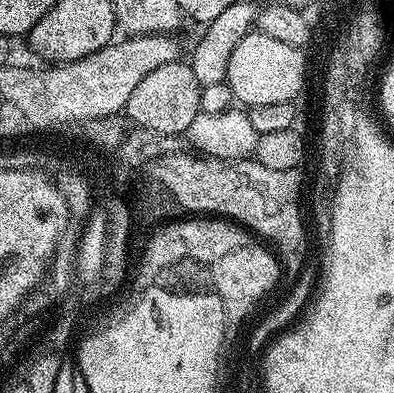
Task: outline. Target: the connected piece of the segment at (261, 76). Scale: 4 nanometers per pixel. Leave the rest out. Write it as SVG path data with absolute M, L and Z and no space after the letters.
M248 32L233 48L225 86L231 89L232 96L239 101L236 103L247 108L257 104L295 102L298 94L302 90L304 93L305 90L306 64L304 59L304 51L296 46L281 44L281 40L273 40L273 36Z

